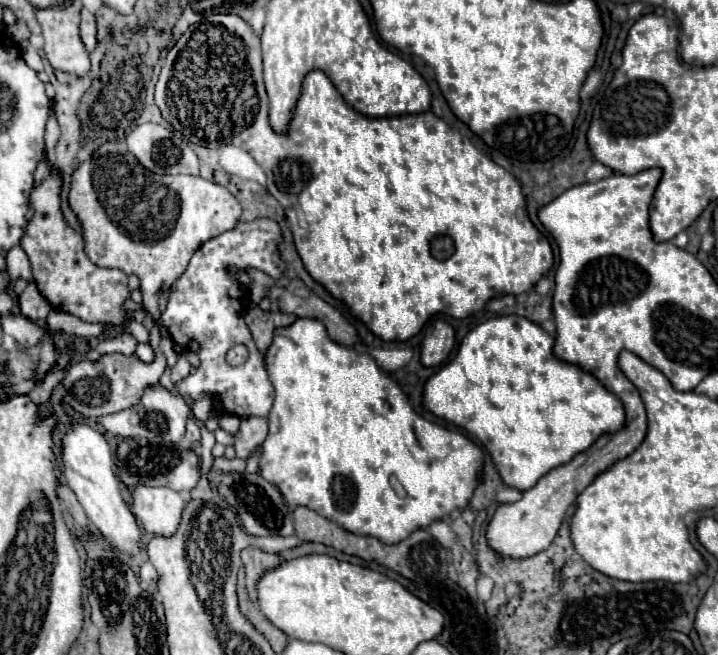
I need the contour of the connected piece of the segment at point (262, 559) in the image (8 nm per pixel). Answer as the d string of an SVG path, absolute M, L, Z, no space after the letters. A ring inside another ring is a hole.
M246 548L242 552L242 564L246 566L246 588L252 602L256 602L256 582L260 576L264 576L268 570L274 570L282 564L282 560L276 554L266 554L258 548Z

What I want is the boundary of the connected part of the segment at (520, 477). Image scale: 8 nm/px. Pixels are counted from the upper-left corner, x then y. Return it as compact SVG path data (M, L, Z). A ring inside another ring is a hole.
M524 316L490 318L466 334L456 358L442 366L424 386L424 406L476 438L490 452L504 484L522 492L530 490L556 466L568 464L576 454L588 450L602 434L622 430L626 422L622 402L596 376L576 364L558 360L552 348L554 338Z

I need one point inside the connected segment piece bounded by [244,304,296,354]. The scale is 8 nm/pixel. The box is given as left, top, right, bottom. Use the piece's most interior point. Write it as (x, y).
(262, 324)

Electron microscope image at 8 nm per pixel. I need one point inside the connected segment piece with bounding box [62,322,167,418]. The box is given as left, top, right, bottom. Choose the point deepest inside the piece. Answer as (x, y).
(114, 383)

